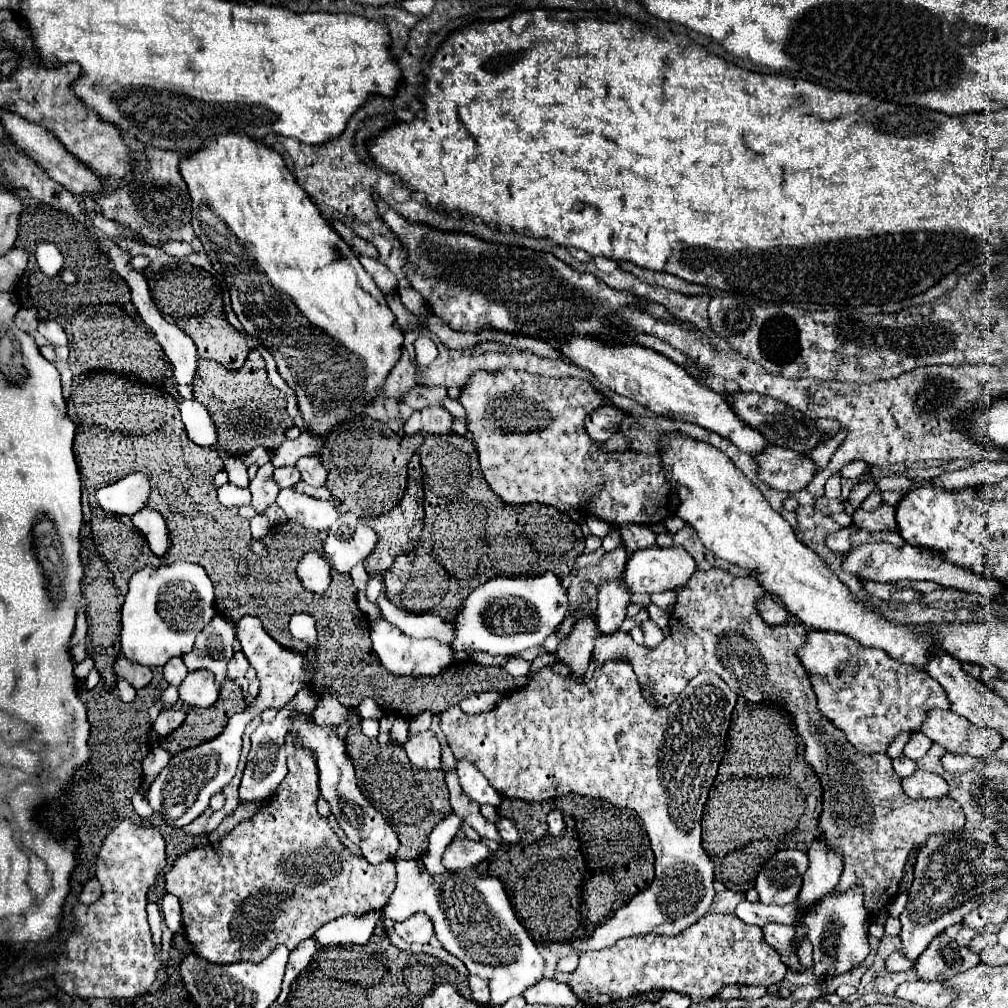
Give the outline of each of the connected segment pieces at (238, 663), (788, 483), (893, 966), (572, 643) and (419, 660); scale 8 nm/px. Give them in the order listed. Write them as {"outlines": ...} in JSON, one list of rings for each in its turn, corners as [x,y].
{"outlines":[[[[236,652],[234,656],[232,656],[232,660],[228,662],[228,672],[226,672],[226,678],[230,678],[230,680],[234,680],[234,678],[238,678],[238,676],[244,676],[246,674],[246,670],[248,670],[248,660],[244,658],[244,654],[242,652]]],[[[768,446],[754,460],[760,466],[760,480],[776,490],[804,490],[816,474],[816,464],[810,456],[780,446]]],[[[892,952],[886,958],[886,968],[892,972],[902,972],[902,970],[910,970],[914,966],[914,962],[910,958],[904,958],[902,952]]],[[[596,616],[582,618],[574,626],[574,632],[570,634],[568,642],[560,646],[556,654],[564,664],[568,664],[574,670],[574,674],[586,672],[594,650],[594,642],[598,636],[600,636],[600,630],[596,630]]],[[[382,618],[372,624],[370,638],[382,666],[386,666],[388,672],[398,676],[436,676],[454,662],[454,650],[448,644],[442,644],[438,640],[410,638],[402,634],[396,626],[390,626],[388,622],[384,622]]]]}

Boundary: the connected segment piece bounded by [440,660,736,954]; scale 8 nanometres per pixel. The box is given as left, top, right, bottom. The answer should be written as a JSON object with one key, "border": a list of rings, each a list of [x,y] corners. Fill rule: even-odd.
{"border":[[[606,660],[594,670],[594,676],[588,682],[564,678],[546,666],[540,668],[524,688],[504,694],[502,700],[484,714],[468,716],[458,706],[452,706],[440,716],[442,730],[454,756],[458,760],[464,758],[472,762],[500,796],[524,802],[544,802],[572,792],[578,796],[608,800],[618,808],[630,808],[642,818],[656,856],[656,878],[646,890],[638,892],[626,906],[616,910],[612,918],[602,922],[592,936],[572,942],[578,954],[604,950],[622,938],[644,936],[650,932],[676,936],[686,926],[702,918],[714,900],[714,864],[702,848],[700,818],[706,806],[708,790],[716,780],[726,752],[730,722],[722,720],[722,702],[724,710],[726,706],[732,706],[736,702],[736,692],[726,688],[726,682],[722,680],[708,680],[706,674],[698,674],[668,708],[652,708],[648,702],[644,702],[644,708],[640,704],[642,700],[638,678],[630,662]],[[665,736],[686,736],[686,742],[664,744]]]}

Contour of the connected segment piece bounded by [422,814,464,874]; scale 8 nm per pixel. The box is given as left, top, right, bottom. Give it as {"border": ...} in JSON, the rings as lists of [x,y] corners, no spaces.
{"border":[[[446,814],[444,820],[438,822],[438,826],[432,830],[428,854],[422,856],[422,862],[424,862],[424,866],[428,868],[430,874],[442,874],[442,872],[446,872],[440,860],[442,860],[442,854],[444,854],[446,846],[456,838],[462,822],[464,822],[464,820],[462,820],[460,816],[456,816],[456,814]]]}

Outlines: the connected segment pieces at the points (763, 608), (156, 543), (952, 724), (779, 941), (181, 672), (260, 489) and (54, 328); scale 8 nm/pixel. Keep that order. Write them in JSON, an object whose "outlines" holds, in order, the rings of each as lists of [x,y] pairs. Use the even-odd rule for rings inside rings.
{"outlines":[[[[770,596],[760,598],[756,602],[756,610],[764,618],[766,624],[784,624],[786,618],[788,618],[788,612],[778,602],[772,602]]],[[[142,508],[140,512],[136,512],[132,516],[134,526],[146,536],[150,550],[162,558],[168,554],[170,550],[170,534],[168,534],[168,526],[166,520],[160,512],[156,512],[154,508]]],[[[950,710],[926,712],[922,732],[932,742],[944,746],[952,754],[970,754],[976,758],[988,756],[1002,744],[998,732],[988,728],[978,728],[970,724],[964,716],[958,716]]],[[[770,922],[762,928],[764,932],[764,940],[776,948],[776,952],[780,954],[780,960],[786,964],[788,970],[802,974],[806,968],[802,968],[798,964],[798,956],[792,954],[792,938],[796,936],[796,928],[794,926],[786,926],[786,924],[776,924]]],[[[172,658],[164,664],[164,678],[172,686],[180,686],[182,680],[186,678],[186,674],[188,674],[188,670],[186,670],[182,658]]],[[[272,462],[260,466],[258,474],[250,480],[250,492],[252,492],[252,506],[258,514],[262,514],[266,510],[266,506],[270,506],[278,492],[280,492],[280,486],[274,482],[272,478],[272,472],[274,472],[274,466]]],[[[42,322],[42,324],[40,324],[40,332],[48,338],[48,342],[50,342],[52,346],[64,346],[64,344],[68,344],[66,332],[62,330],[62,326],[60,326],[60,324]]]]}

